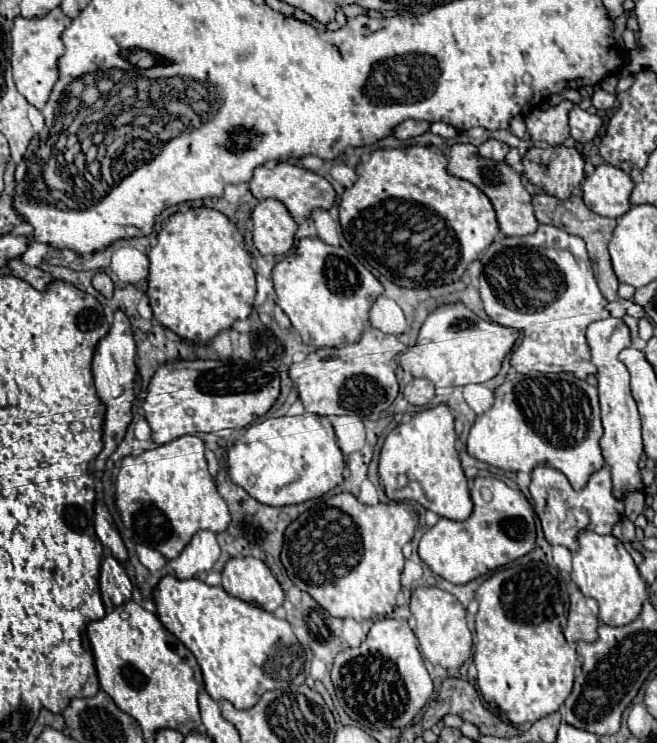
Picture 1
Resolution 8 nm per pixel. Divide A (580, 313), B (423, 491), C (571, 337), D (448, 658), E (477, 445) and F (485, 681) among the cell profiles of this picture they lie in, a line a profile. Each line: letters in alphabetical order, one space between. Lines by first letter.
A C
B
D
E
F

